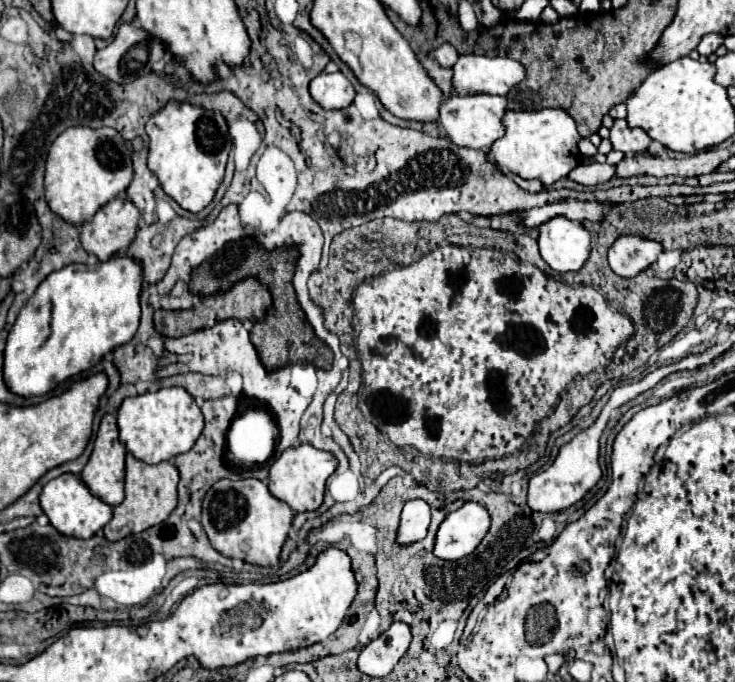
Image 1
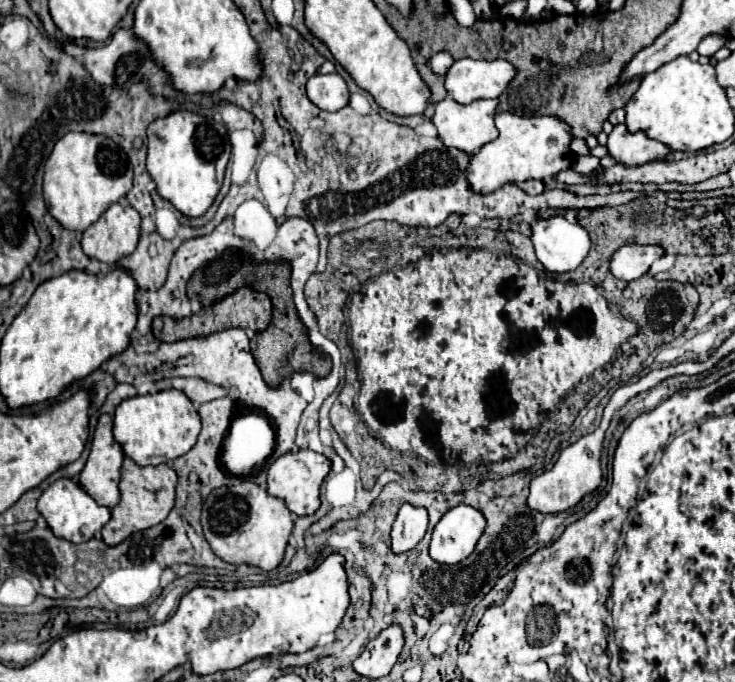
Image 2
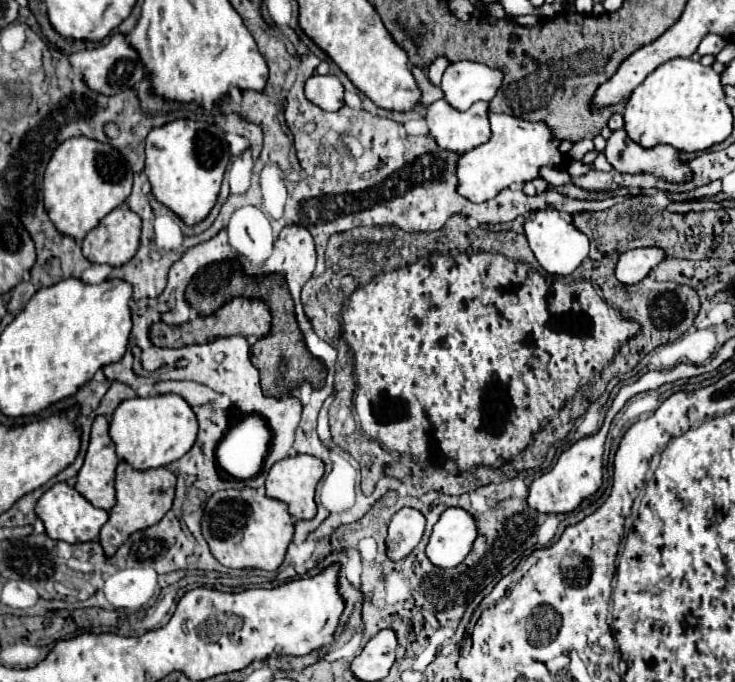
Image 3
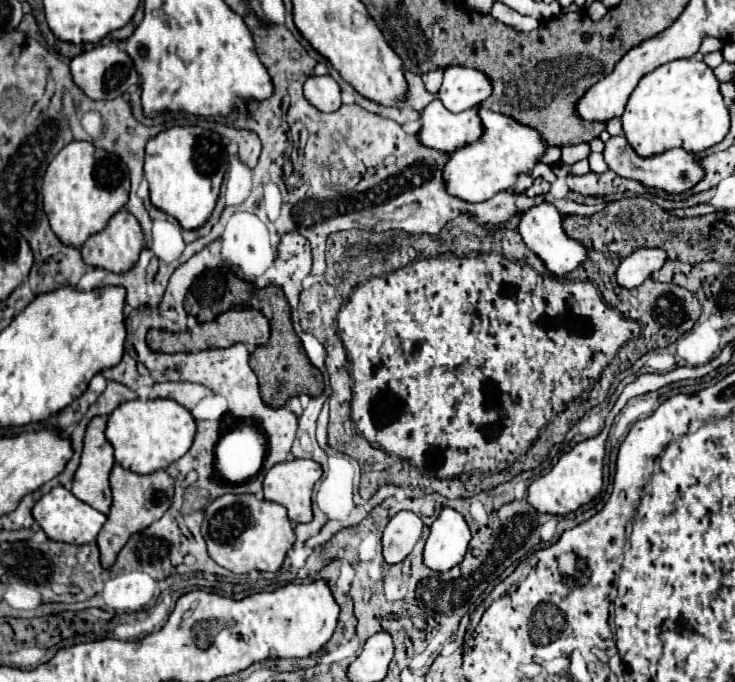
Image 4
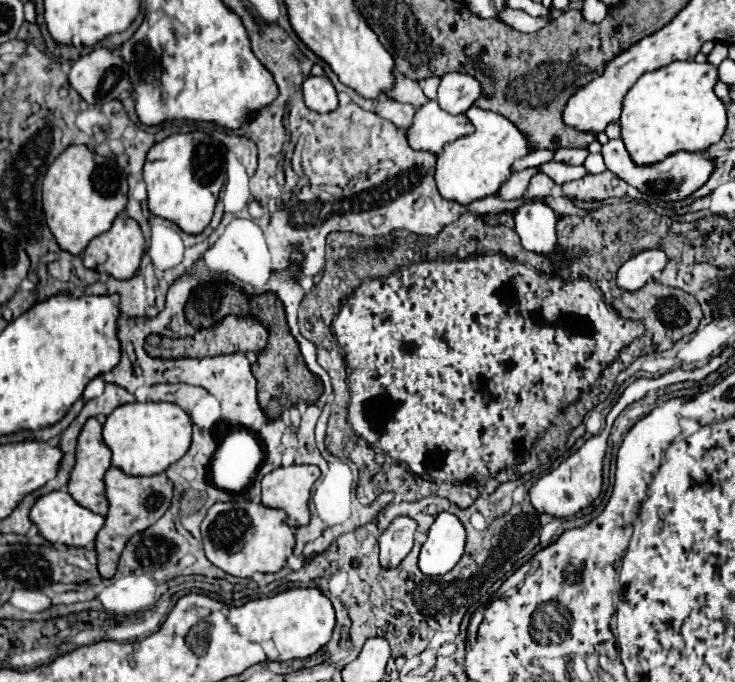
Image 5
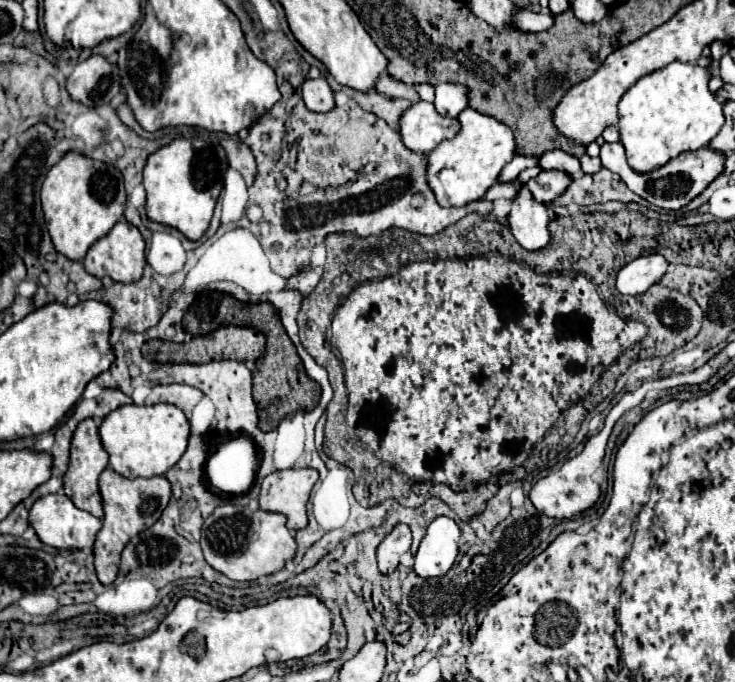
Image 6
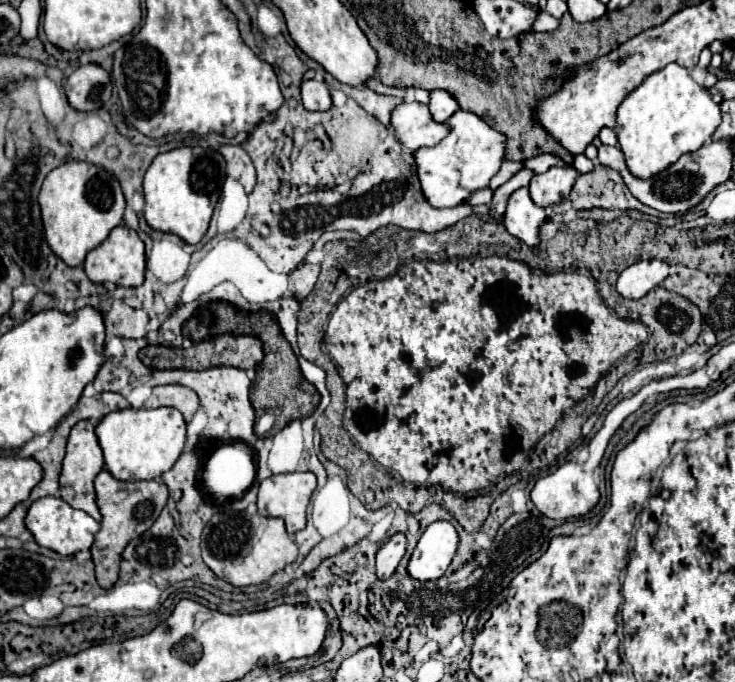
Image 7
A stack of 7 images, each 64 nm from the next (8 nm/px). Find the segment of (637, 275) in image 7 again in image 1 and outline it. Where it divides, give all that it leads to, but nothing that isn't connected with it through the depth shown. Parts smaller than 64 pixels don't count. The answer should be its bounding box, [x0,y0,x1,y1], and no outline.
[608,236,662,278]

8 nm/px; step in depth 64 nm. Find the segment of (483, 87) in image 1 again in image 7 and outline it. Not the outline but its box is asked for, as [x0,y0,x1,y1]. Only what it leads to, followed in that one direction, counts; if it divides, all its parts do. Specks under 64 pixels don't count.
[428,90,458,122]

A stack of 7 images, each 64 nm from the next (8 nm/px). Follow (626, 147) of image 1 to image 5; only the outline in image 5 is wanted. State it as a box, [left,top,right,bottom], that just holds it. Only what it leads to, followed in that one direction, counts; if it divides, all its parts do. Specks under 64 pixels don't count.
[602,138,714,204]

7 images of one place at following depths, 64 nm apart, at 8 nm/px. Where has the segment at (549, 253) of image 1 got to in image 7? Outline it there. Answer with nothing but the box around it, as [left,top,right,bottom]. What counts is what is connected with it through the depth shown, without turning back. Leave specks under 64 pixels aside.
[504,188,546,248]

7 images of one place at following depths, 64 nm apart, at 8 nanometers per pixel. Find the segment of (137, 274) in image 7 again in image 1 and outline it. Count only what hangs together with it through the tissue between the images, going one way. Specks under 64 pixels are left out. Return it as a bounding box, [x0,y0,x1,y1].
[80,196,140,262]

